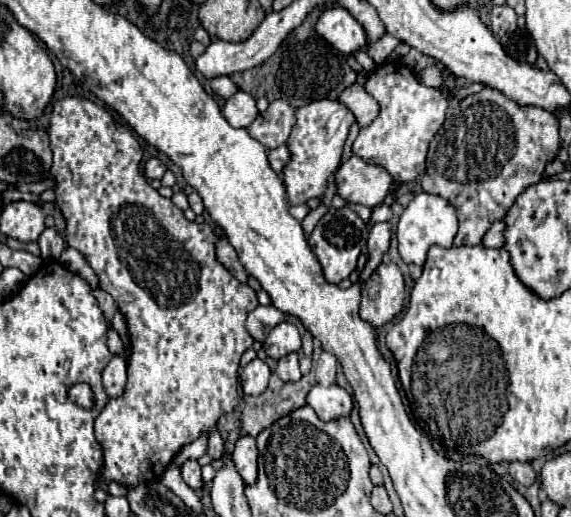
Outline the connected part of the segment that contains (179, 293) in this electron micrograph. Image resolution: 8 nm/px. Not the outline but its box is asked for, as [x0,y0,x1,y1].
[50,96,258,486]

